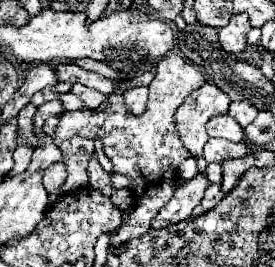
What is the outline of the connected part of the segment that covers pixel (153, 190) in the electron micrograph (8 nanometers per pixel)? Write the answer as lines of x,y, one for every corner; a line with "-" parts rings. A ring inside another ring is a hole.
167,54
157,62
157,74
153,82
149,84
149,102
147,110
141,116
131,116
123,108
123,98
113,96
109,98
109,106
103,112
91,110
75,110
75,112
63,112
61,122
55,130
55,140
67,140
73,136
81,136
95,139
101,136
105,154
113,162
113,170
117,174
123,174
131,178
131,194
135,198
133,210
127,220
123,220
121,228
109,232
109,244
119,246
125,244
131,238
143,236
151,228
151,220
159,214
163,204
171,200
175,192
175,180
177,180
177,168
179,164
189,158
189,150
181,142
181,136
177,132
175,112
181,106
181,102
199,86
203,86
205,80
201,72
195,70
195,66
187,64
177,54

